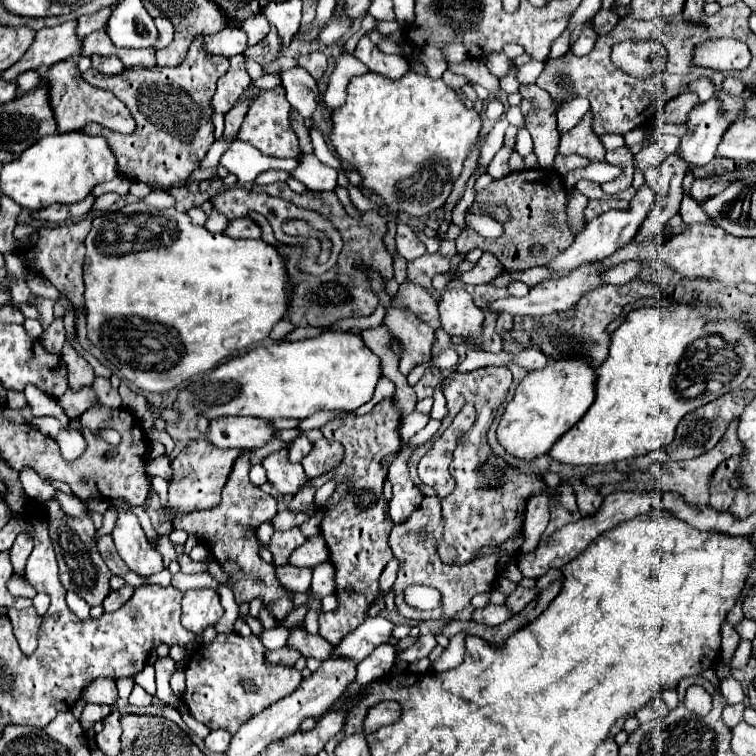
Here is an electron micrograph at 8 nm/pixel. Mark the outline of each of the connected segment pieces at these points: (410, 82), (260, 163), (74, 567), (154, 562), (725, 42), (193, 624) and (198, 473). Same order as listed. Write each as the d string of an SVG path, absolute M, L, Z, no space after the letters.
M367 71L361 77L353 77L347 89L347 103L333 111L331 145L343 161L355 165L363 177L363 187L377 191L395 211L421 217L445 205L453 183L463 171L463 161L479 137L481 125L481 115L465 107L443 79L409 71L405 77L393 81Z
M233 141L221 155L219 167L237 175L239 185L247 185L267 169L283 169L293 173L299 167L299 159L277 161L275 157L261 157L261 153L257 153L253 147L245 147L245 141Z
M69 519L59 523L49 523L49 535L55 547L55 553L61 563L61 583L67 591L75 591L79 597L83 597L91 607L101 605L105 597L111 593L109 579L111 571L101 559L97 547L95 547L95 527L89 519Z
M119 509L119 519L113 529L113 541L117 553L123 557L127 567L141 577L155 575L163 569L163 559L159 551L151 545L147 535L143 533L137 517L133 513Z
M713 39L695 49L695 63L713 69L745 69L749 59L747 45L735 39Z
M191 589L183 595L181 623L187 631L199 635L203 629L217 625L223 615L223 605L213 589Z
M205 439L191 441L171 463L173 477L169 483L167 507L159 509L161 519L173 521L173 517L177 517L177 515L213 509L221 501L221 491L223 491L225 481L229 479L229 473L233 471L233 465L239 459L239 455L241 455L241 449L219 449Z

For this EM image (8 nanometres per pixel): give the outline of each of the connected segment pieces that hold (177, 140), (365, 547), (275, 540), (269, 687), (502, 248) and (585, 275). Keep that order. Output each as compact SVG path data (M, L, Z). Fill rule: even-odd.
M197 35L187 51L185 61L177 67L135 67L113 77L95 69L83 73L85 81L115 93L115 97L127 105L137 121L137 137L113 133L99 125L85 125L85 133L103 133L103 137L109 141L117 157L117 169L121 177L143 181L157 189L171 189L181 185L199 167L209 147L215 143L211 99L217 79L229 69L229 59L209 55L203 43L203 35Z
M383 399L367 415L347 415L321 427L325 439L339 441L345 447L341 463L355 463L351 477L353 491L339 505L329 509L321 525L321 533L329 545L329 561L335 569L335 597L339 601L339 607L319 615L319 635L333 645L339 645L345 635L349 635L367 619L371 605L381 597L381 571L393 559L393 553L389 553L387 545L393 521L383 497L387 471L379 463L385 455L399 449L399 423L401 417L391 399Z
M291 527L287 531L275 531L273 537L271 537L271 543L269 543L269 549L273 553L273 565L283 565L287 563L289 555L299 547L303 545L307 539L303 537L303 533L299 531L299 527Z
M235 631L217 635L217 639L207 647L201 645L187 665L187 691L183 693L183 703L189 707L191 715L209 729L221 727L235 735L249 717L293 693L303 679L301 671L291 665L265 663L265 651L267 649L259 637L241 637ZM243 681L253 681L257 689L247 691Z
M523 169L523 171L513 171L507 177L501 177L497 181L493 181L483 193L479 193L473 201L473 205L467 209L467 213L475 213L475 215L487 215L481 209L485 209L487 205L491 207L503 207L509 211L509 219L503 225L503 235L497 239L487 239L481 237L475 229L471 229L469 225L465 225L465 229L461 231L459 239L457 239L457 251L459 253L467 253L475 247L493 253L501 265L507 271L515 271L521 273L537 263L549 263L549 259L555 259L559 253L563 253L575 239L575 231L569 227L569 215L567 215L567 191L563 185L563 177L559 173L555 173L553 169ZM531 245L545 245L545 257L533 259L529 255Z
M579 267L575 269L571 275L567 277L561 277L561 279L549 279L549 281L541 281L539 285L531 287L529 295L517 299L517 297L507 297L507 299L497 299L493 303L489 303L489 311L499 315L499 313L509 313L513 317L521 315L521 317L541 317L541 315L549 315L553 313L555 309L569 309L573 303L579 301L579 297L589 291L589 289L595 289L597 285L601 285L601 273L595 269L595 267Z

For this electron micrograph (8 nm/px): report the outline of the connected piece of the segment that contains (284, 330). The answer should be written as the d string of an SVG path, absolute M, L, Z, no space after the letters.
M281 319L275 327L273 327L273 331L271 331L271 339L283 339L285 335L289 335L291 331L293 331L295 327L293 327L293 323L289 321L289 319Z

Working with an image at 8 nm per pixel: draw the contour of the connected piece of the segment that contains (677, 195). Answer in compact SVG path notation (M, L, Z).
M671 153L661 165L659 165L659 181L657 181L657 201L651 210L649 221L641 225L641 231L633 241L651 239L657 233L663 231L667 221L679 211L679 203L683 198L683 177L687 173L687 165Z

